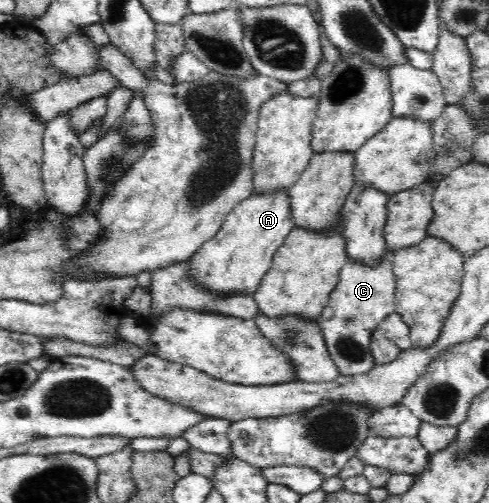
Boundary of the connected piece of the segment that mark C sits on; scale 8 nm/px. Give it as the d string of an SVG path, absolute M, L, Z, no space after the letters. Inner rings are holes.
M385 248L376 266L348 259L339 273L339 281L331 292L329 303L317 319L331 359L341 375L366 374L376 366L370 350L372 331L395 312L396 281L391 267L394 255L395 251Z

